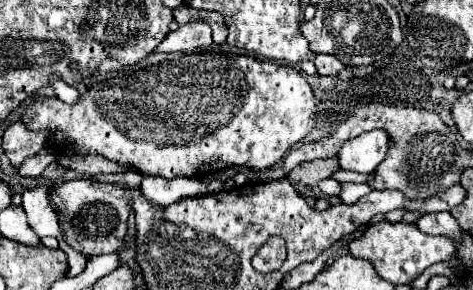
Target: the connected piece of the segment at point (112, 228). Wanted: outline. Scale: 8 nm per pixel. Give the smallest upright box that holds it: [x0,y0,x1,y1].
[52,179,132,257]

